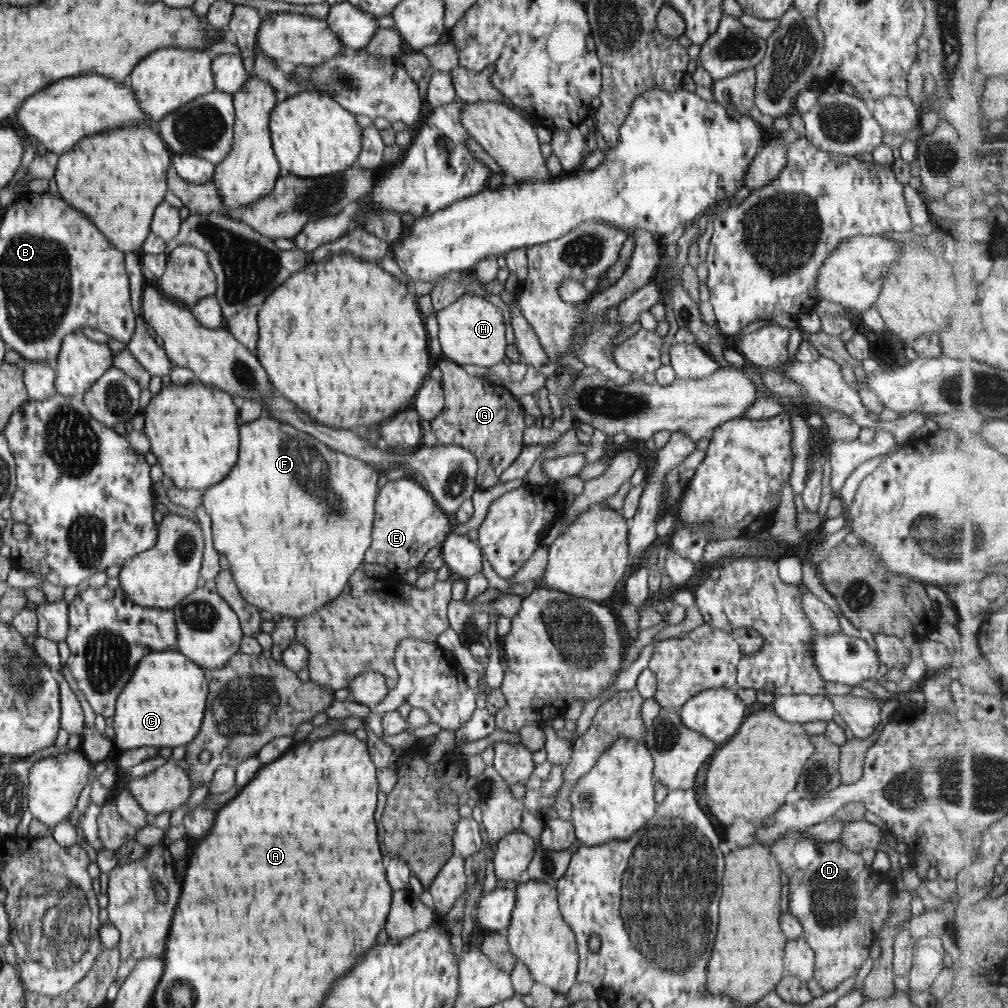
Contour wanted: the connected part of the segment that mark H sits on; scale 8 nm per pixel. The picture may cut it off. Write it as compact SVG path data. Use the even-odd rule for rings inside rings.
M464 295L437 312L441 357L460 366L474 364L490 367L506 356L506 325L502 312L480 296Z

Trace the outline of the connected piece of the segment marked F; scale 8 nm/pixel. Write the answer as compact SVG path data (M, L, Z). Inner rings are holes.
M262 414L259 419L252 423L239 423L239 451L236 464L230 469L227 478L208 487L202 492L203 505L211 518L213 545L215 549L226 556L229 571L232 573L234 582L240 591L242 598L248 604L256 606L260 611L270 612L274 615L282 615L283 618L292 617L300 620L302 617L311 616L328 602L334 602L344 590L348 579L360 568L365 560L365 552L372 542L372 529L375 517L375 500L378 494L378 478L382 472L372 467L355 456L334 452L329 446L310 436L307 432L298 430L285 422L279 424L273 421L268 414Z

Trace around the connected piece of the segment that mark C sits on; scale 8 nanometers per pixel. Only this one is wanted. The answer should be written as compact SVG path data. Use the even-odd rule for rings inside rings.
M166 650L144 656L128 682L128 690L120 694L114 718L116 751L127 751L143 746L174 748L192 742L200 731L205 716L208 694L207 671L190 662L180 651Z

